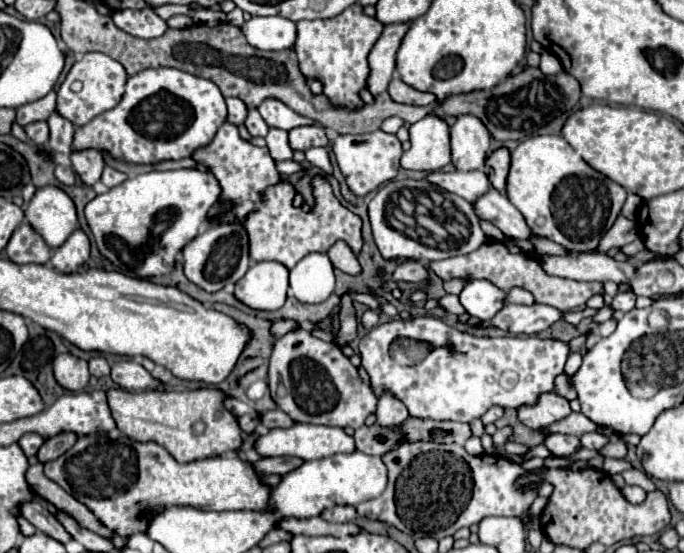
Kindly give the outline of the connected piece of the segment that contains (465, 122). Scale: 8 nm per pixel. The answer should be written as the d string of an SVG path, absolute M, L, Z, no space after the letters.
M472 114L456 116L456 122L450 126L452 140L452 164L462 170L484 170L484 160L490 148L490 132Z

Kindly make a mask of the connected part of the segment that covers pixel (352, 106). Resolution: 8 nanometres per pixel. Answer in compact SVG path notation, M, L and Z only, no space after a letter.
M352 4L346 12L338 14L334 20L302 20L296 24L298 36L294 50L298 54L300 72L306 80L320 80L324 86L324 96L334 108L356 110L364 102L360 92L368 88L368 54L376 40L380 38L384 24L376 18L364 14L360 4Z

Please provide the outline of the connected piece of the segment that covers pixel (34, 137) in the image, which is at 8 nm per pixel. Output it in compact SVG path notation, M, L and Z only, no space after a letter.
M46 122L28 124L24 130L26 130L28 138L30 138L34 144L38 144L38 146L44 146L44 144L48 142L48 138L50 138L50 128L48 128Z

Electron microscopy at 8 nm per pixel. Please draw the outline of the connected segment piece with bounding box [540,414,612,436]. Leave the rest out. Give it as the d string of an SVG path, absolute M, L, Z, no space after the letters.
M572 414L572 416L568 416L568 418L560 420L560 422L554 422L554 424L546 426L546 428L540 428L542 434L562 432L562 434L576 434L576 436L582 436L582 434L594 432L594 430L604 432L604 434L610 434L610 432L612 432L610 428L598 428L590 418L586 418L586 416L582 416L582 414L578 414L578 416Z

